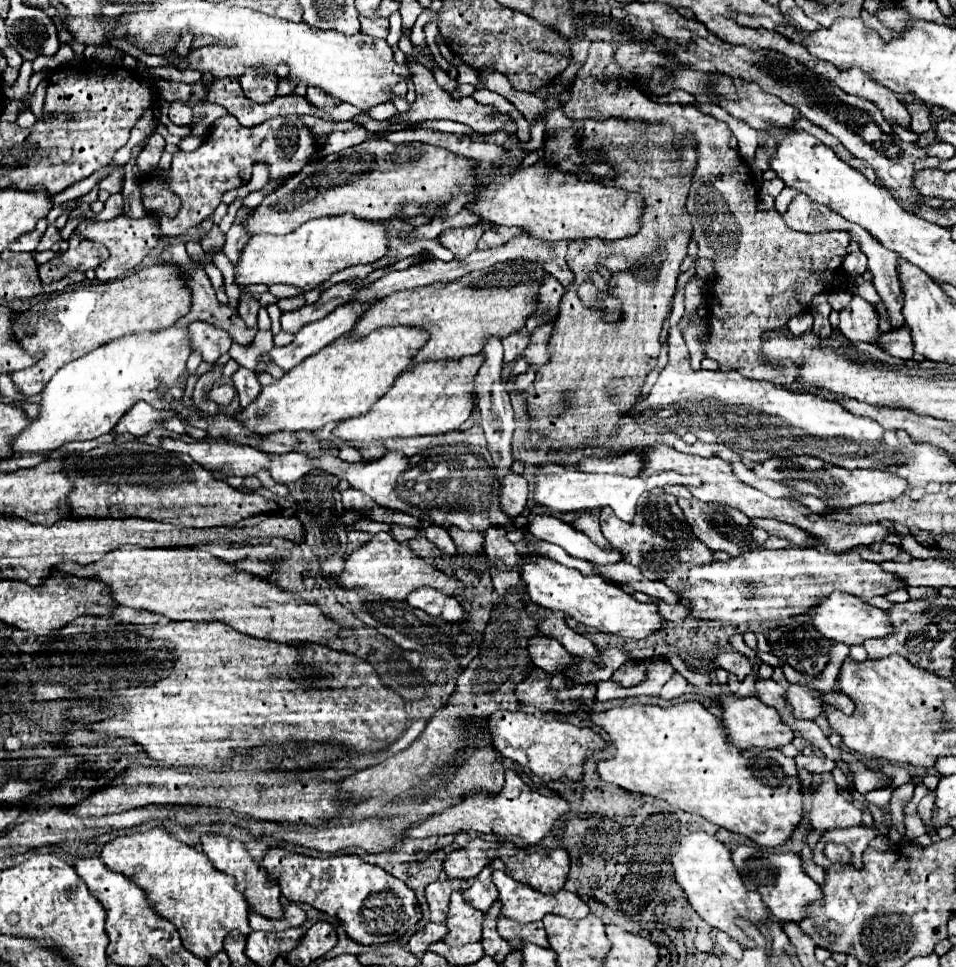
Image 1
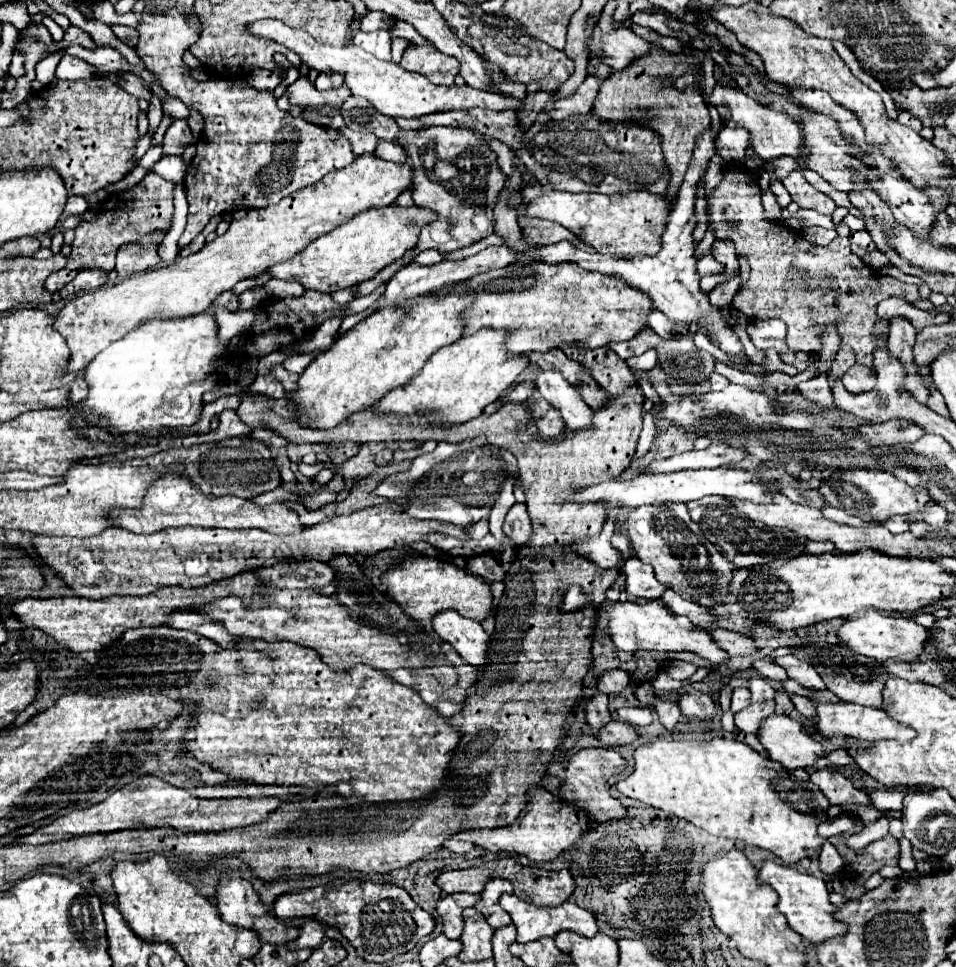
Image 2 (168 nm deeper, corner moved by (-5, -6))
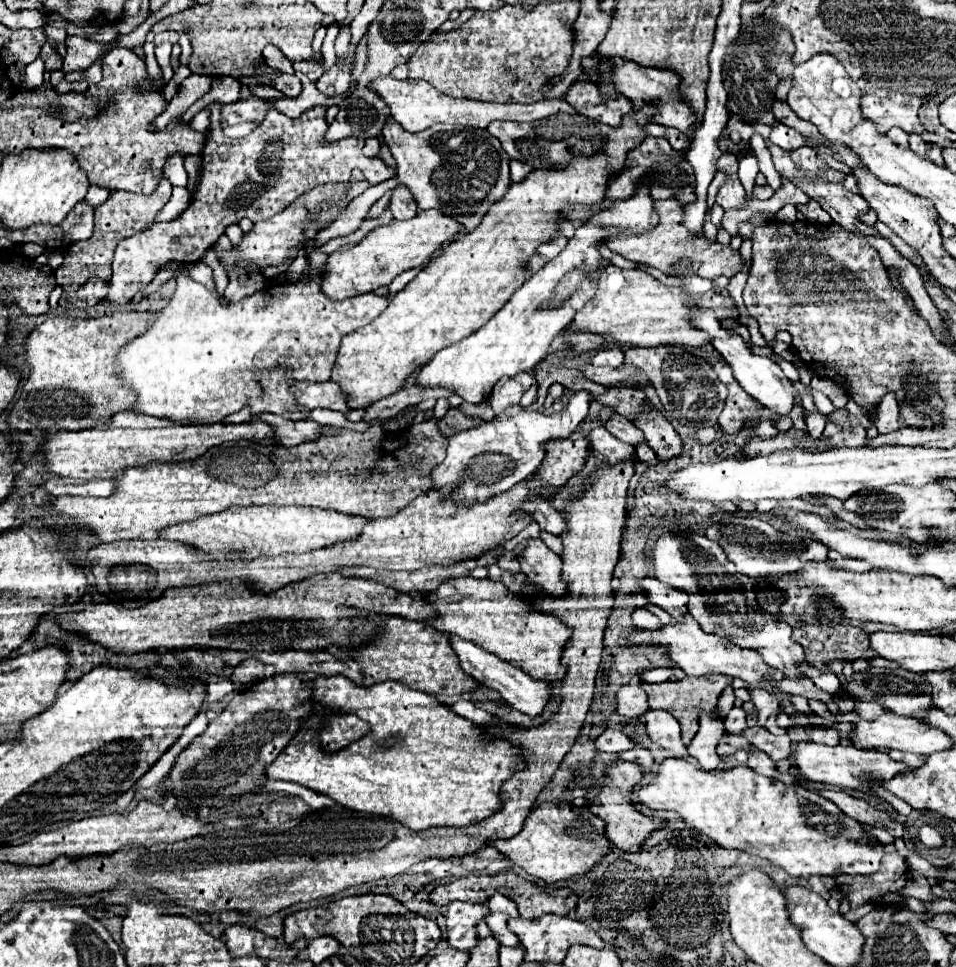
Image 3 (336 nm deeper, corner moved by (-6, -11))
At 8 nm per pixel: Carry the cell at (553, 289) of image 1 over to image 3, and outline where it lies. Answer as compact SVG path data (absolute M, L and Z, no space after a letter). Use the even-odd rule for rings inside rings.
M645 411L635 425L645 433L647 443L659 461L669 461L683 451L681 437L659 411Z

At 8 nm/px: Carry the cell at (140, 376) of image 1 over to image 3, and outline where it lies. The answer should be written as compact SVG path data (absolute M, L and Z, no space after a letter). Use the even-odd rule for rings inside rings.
M307 265L299 281L277 283L277 293L263 289L237 303L227 303L217 291L209 291L187 275L177 275L177 291L169 305L157 313L155 325L125 345L117 355L123 385L137 393L135 411L181 423L191 423L193 419L225 419L243 407L251 407L251 415L273 413L291 421L307 419L311 409L297 403L291 385L295 381L331 381L341 337L371 323L389 303L387 297L373 293L333 301L321 291L321 275L323 267L315 269Z

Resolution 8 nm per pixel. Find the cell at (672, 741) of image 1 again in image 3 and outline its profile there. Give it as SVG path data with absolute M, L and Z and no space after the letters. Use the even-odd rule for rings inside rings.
M665 759L659 767L657 779L649 787L637 789L639 803L679 813L685 823L693 825L699 833L707 835L715 841L715 845L723 849L739 849L751 855L759 855L773 865L785 869L791 877L811 877L811 875L871 875L879 871L883 845L877 843L861 823L849 819L835 803L823 799L815 791L805 789L801 783L785 785L779 779L763 777L749 769L747 765L739 765L731 771L701 771L693 763L685 759Z

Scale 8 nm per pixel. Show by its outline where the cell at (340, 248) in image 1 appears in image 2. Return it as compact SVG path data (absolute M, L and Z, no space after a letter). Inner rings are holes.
M392 204L388 208L368 210L356 214L352 220L340 224L328 234L312 240L294 258L278 262L270 266L266 272L278 280L288 280L288 282L296 280L306 290L334 292L350 288L354 284L360 284L376 276L384 266L402 258L404 252L418 242L420 228L432 220L436 220L436 214L432 214L430 210L420 210L418 206L402 208L398 204Z

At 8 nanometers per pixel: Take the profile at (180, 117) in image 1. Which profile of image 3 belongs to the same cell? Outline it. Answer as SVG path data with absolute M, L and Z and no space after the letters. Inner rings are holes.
M173 155L173 159L167 159L167 163L163 167L163 175L173 187L175 185L179 185L179 187L187 185L187 173L183 167L183 159L179 155Z

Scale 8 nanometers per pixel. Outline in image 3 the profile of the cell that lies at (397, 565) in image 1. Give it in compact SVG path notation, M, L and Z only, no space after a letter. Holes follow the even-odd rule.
M459 577L449 579L439 585L435 593L429 595L429 603L439 611L429 623L443 633L459 635L471 643L477 643L489 653L499 655L503 661L523 669L529 677L541 681L559 681L565 677L567 667L561 663L561 653L571 637L571 629L553 615L537 611L537 607L509 599L485 599L483 587L485 579Z

